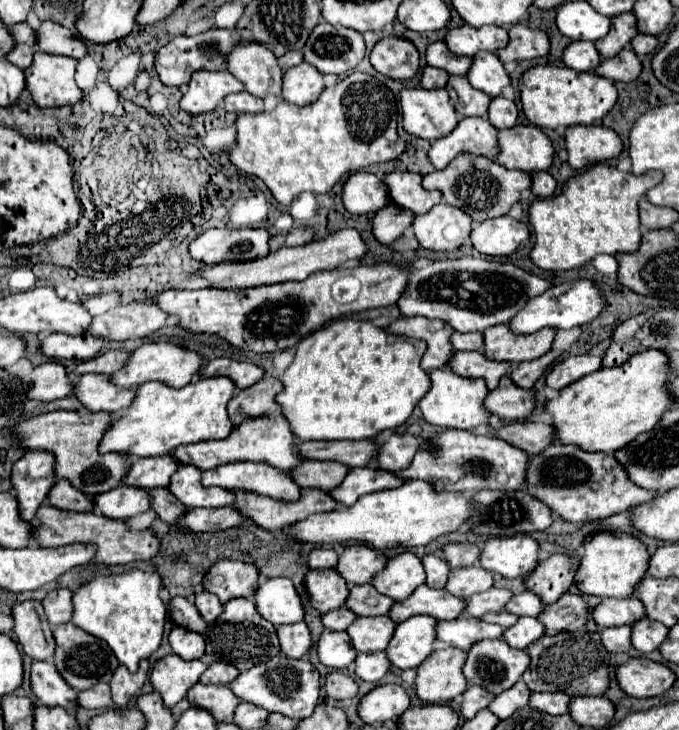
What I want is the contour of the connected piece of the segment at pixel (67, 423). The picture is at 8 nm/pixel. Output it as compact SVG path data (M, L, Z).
M50 412L18 424L14 434L26 448L52 452L56 456L56 478L68 478L78 490L94 496L118 488L122 476L126 476L126 468L130 468L130 458L118 456L118 452L98 452L98 440L110 428L110 420L114 420L110 412Z

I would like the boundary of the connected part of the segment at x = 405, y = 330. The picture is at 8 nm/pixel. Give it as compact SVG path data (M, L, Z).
M400 318L392 326L388 326L388 332L404 334L410 338L426 340L428 348L422 358L424 370L450 370L450 360L454 354L454 346L450 344L450 336L454 334L454 328L446 324L444 320L430 320L430 318Z

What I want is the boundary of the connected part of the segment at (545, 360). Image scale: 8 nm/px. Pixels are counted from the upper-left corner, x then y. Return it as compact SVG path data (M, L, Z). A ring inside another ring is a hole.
M552 350L552 352L544 354L544 356L538 358L538 360L522 362L522 364L518 364L518 366L512 370L510 376L512 376L512 380L514 380L518 386L522 386L522 388L532 388L532 386L538 382L538 378L546 372L546 368L548 368L550 364L554 364L560 356L562 356L562 352Z

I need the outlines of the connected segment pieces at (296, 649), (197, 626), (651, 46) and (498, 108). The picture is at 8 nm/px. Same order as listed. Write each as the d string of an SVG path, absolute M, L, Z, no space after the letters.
M304 622L278 626L278 640L280 650L290 658L302 658L312 646L312 636Z
M174 596L168 604L168 610L170 610L170 618L176 626L182 626L182 628L188 628L188 630L196 630L196 632L202 632L204 630L204 620L200 618L198 610L194 608L194 604L190 604L186 598L182 596Z
M638 34L634 36L634 40L630 42L630 48L638 54L638 56L646 56L650 52L654 52L658 46L658 40L656 36L650 36L650 34Z
M496 96L492 98L490 102L490 108L488 108L488 120L494 128L512 128L516 124L516 118L518 118L518 108L512 100L504 98L504 96Z

